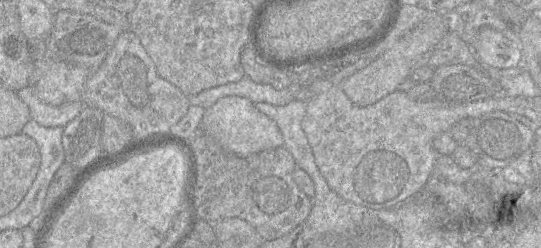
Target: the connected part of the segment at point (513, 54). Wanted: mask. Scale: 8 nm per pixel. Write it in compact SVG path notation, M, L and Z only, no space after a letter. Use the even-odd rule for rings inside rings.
M483 27L472 45L480 64L497 69L521 66L522 52L502 33Z

